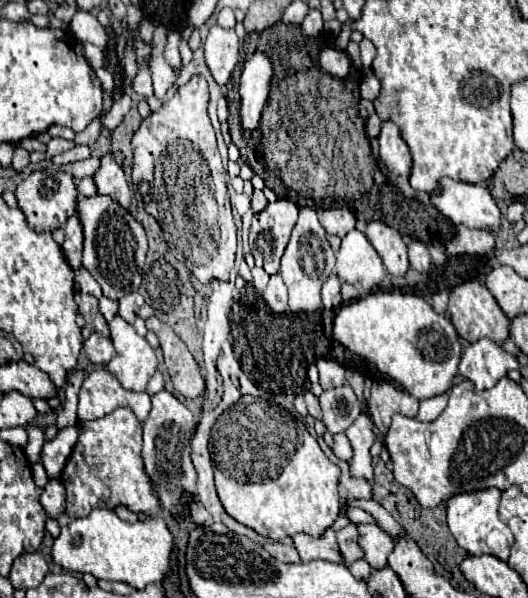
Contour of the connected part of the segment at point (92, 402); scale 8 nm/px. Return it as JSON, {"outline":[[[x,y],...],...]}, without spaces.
{"outline":[[[105,368],[89,372],[79,392],[79,420],[95,420],[107,416],[119,406],[129,406],[135,416],[145,422],[151,410],[151,398],[143,392],[125,390],[119,380]]]}

